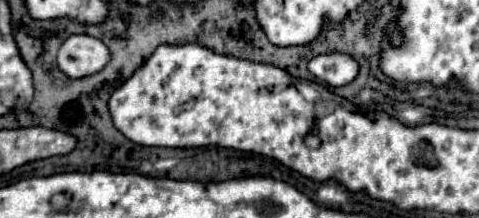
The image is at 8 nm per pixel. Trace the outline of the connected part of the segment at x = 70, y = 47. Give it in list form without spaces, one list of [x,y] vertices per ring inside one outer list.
[[[71,35],[59,49],[59,69],[71,77],[81,79],[101,71],[109,61],[109,47],[89,35]]]

